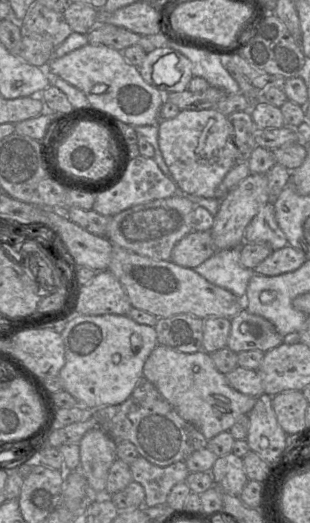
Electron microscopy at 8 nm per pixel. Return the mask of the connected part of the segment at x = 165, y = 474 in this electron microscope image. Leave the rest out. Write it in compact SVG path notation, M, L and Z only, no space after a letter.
M140 455L129 464L129 468L133 481L141 484L144 488L145 500L143 507L166 504L171 489L176 484L186 481L190 473L185 461L160 467Z

